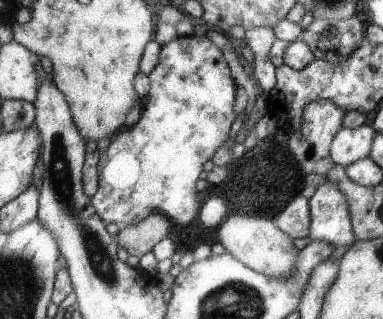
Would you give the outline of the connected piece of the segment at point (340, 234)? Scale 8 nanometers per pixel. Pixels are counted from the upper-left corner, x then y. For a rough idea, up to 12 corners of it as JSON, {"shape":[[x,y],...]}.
{"shape":[[323,181],[310,199],[310,241],[356,240],[349,201]]}

